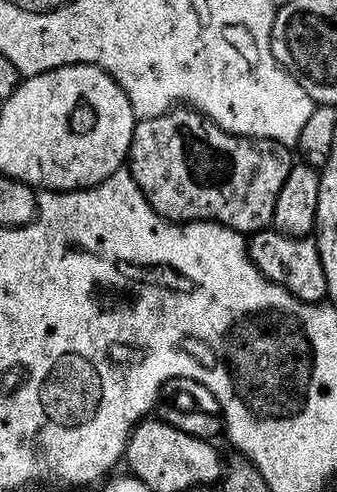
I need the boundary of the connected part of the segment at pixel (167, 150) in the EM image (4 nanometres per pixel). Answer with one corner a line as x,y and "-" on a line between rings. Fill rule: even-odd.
174,110
138,123
127,170
135,178
139,190
143,190
147,202
164,220
178,224
222,224
235,232
252,234
266,231
273,223
279,190
283,190
283,182
287,182
287,174
291,174
295,163
295,156
289,152
292,151
279,142
252,140
224,132
208,116
202,116
196,110

